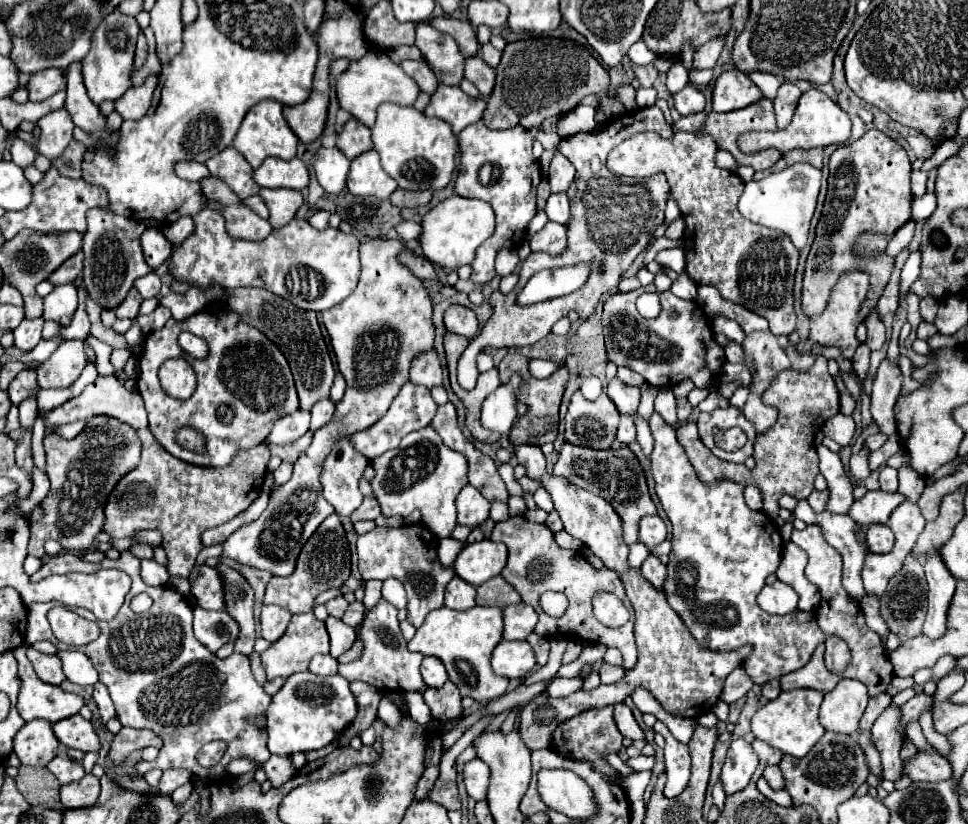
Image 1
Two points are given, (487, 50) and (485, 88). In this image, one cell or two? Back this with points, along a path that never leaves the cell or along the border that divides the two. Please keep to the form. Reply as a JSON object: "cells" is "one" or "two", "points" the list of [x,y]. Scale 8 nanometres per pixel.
{"cells":"two","points":[[479,55],[491,68],[495,69]]}

